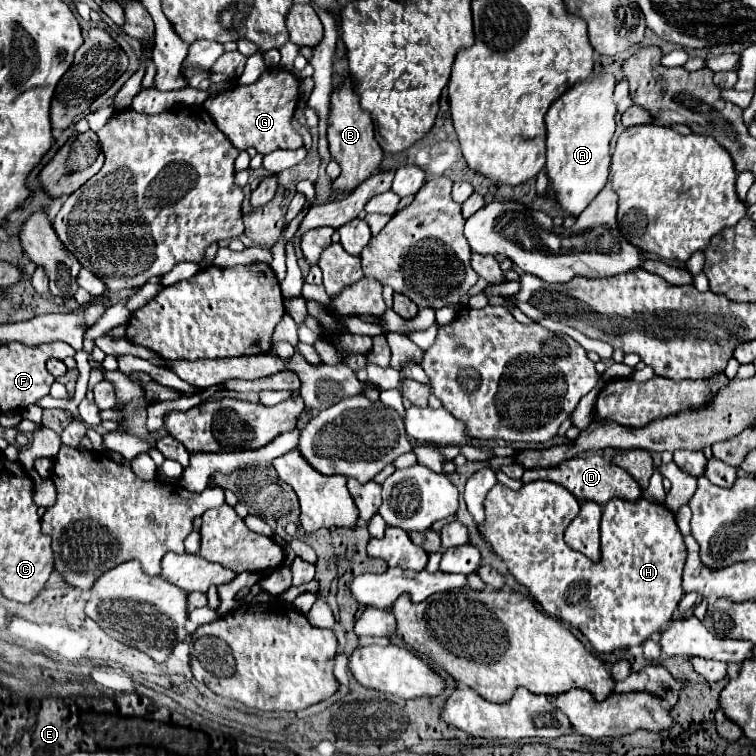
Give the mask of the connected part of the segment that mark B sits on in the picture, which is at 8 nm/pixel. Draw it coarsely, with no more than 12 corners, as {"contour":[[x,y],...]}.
{"contour":[[355,81],[331,93],[327,141],[341,165],[333,189],[351,191],[383,151],[359,107]]}

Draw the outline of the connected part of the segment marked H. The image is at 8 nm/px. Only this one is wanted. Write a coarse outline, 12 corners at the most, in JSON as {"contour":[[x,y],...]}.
{"contour":[[563,485],[487,493],[481,529],[597,653],[663,631],[687,549],[645,497],[603,507],[601,559]]}

